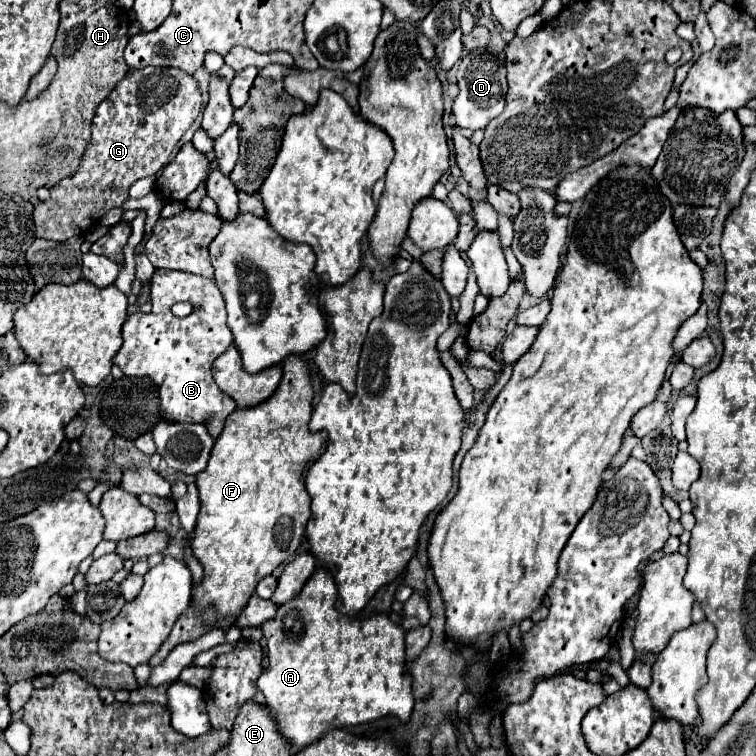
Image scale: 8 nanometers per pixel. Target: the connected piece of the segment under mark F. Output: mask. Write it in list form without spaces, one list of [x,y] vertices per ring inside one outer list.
[[[292,354],[284,360],[282,368],[282,380],[270,398],[250,408],[236,408],[230,418],[226,418],[224,430],[214,442],[206,470],[196,476],[200,514],[192,536],[192,552],[204,568],[204,580],[192,590],[192,604],[198,608],[216,606],[222,628],[228,628],[238,616],[238,610],[242,610],[242,606],[254,594],[256,584],[272,574],[278,564],[294,556],[310,518],[310,494],[304,486],[304,474],[308,466],[324,452],[328,434],[312,432],[308,428],[314,386],[306,360]]]

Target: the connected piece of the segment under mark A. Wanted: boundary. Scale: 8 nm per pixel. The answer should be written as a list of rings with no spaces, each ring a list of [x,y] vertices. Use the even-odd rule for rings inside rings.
[[[316,568],[302,592],[280,604],[276,616],[262,624],[268,640],[268,668],[258,678],[258,690],[266,696],[278,720],[280,732],[292,746],[308,746],[318,742],[326,732],[360,722],[372,722],[382,716],[398,716],[402,722],[410,718],[414,698],[410,694],[410,674],[404,668],[404,630],[386,614],[372,614],[368,618],[340,616],[334,608],[336,584],[326,568]]]

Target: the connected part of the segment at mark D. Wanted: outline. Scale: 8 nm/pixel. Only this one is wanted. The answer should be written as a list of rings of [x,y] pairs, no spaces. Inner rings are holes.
[[[476,50],[466,54],[458,66],[458,88],[460,94],[452,106],[456,126],[468,130],[482,130],[490,120],[500,116],[504,110],[508,82],[506,82],[506,68],[502,60],[488,54],[486,50]]]

